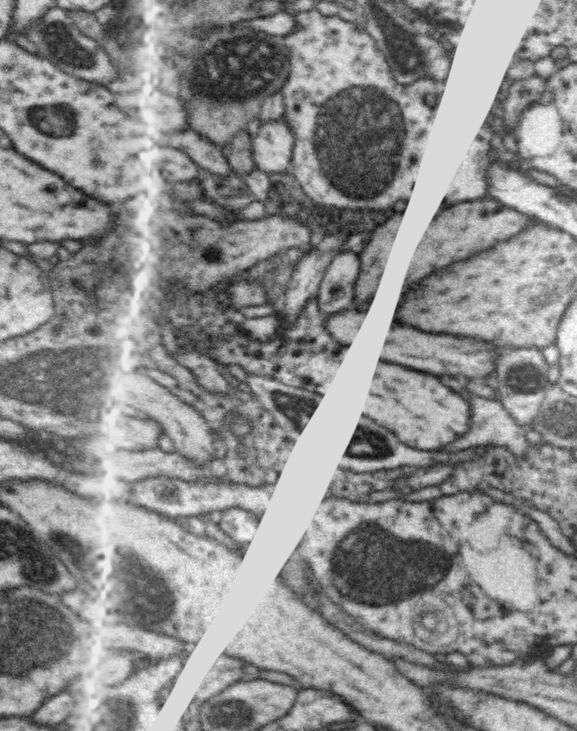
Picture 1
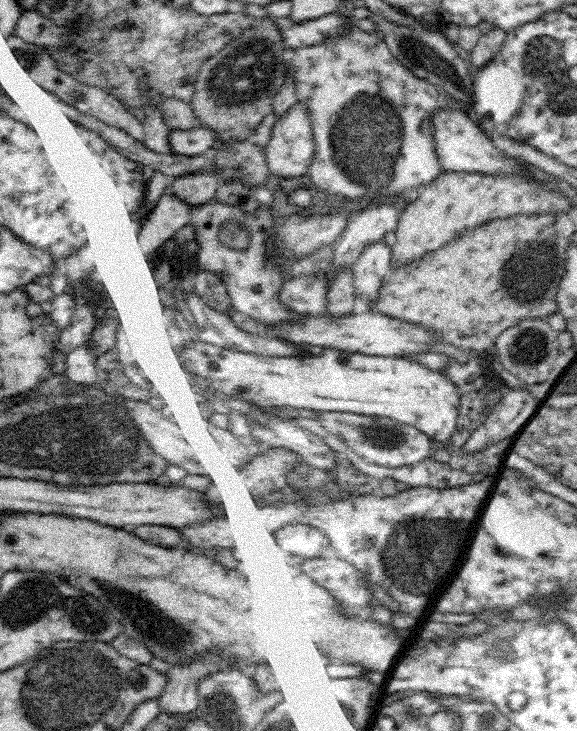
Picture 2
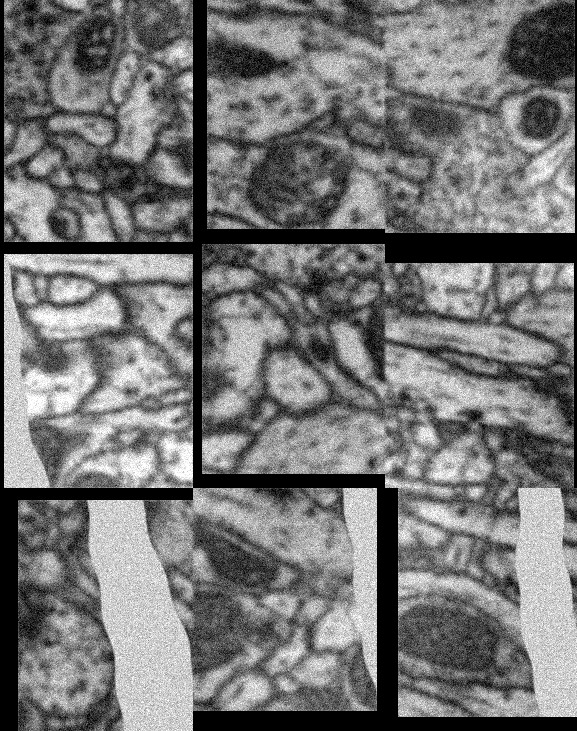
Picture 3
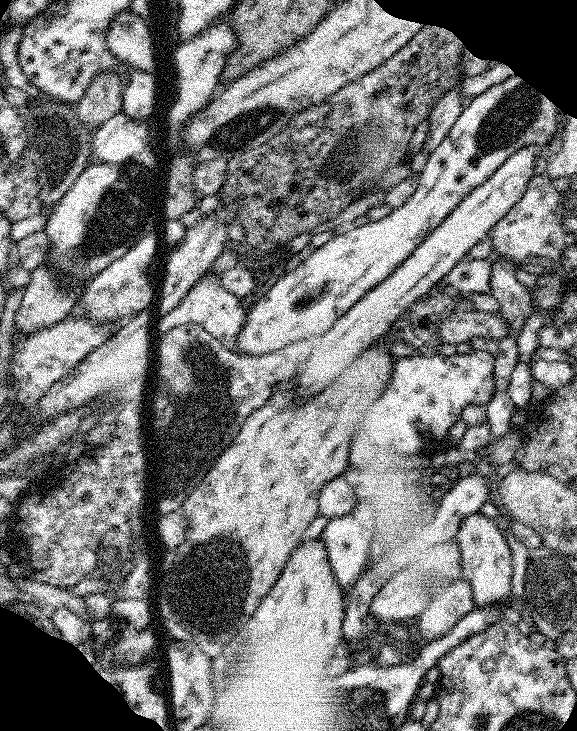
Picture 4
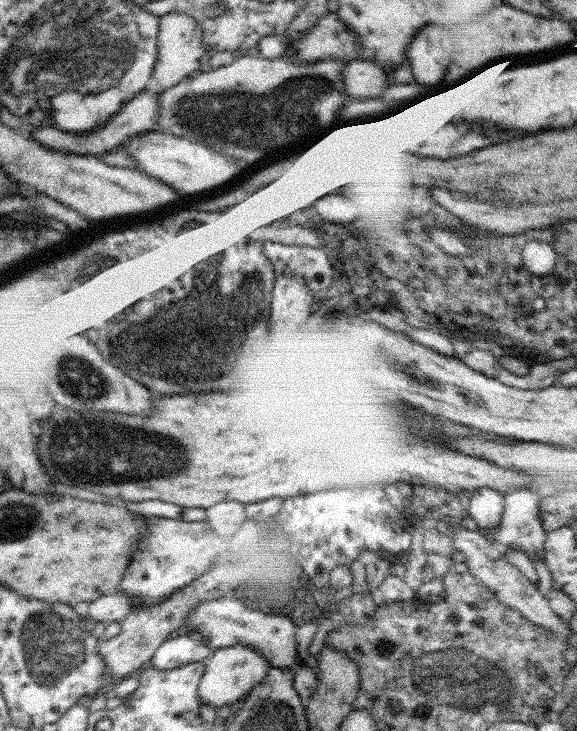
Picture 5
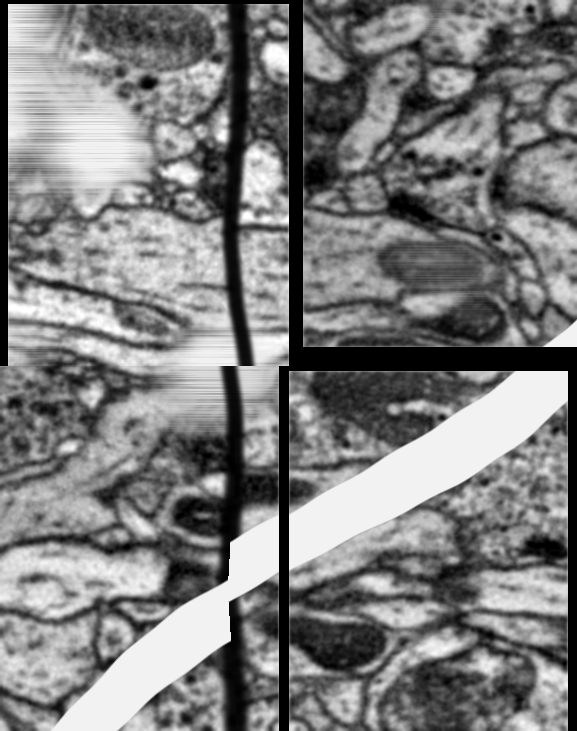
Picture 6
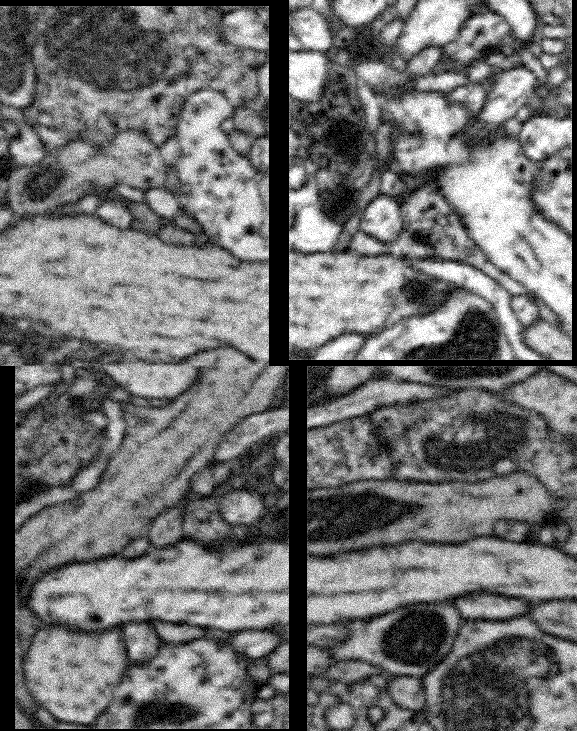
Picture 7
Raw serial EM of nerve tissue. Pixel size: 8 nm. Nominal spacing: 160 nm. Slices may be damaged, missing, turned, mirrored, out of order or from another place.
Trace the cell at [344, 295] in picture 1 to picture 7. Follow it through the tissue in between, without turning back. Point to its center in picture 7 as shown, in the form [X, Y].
[383, 216]

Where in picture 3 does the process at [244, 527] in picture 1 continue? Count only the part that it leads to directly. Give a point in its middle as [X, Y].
[64, 289]

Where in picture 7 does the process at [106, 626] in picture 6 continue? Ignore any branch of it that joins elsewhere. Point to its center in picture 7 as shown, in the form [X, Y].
[144, 643]

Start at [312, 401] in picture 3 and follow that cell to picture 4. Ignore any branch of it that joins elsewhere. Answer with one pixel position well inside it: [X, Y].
[404, 596]

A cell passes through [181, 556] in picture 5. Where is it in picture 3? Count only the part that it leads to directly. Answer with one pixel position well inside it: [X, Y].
[220, 452]

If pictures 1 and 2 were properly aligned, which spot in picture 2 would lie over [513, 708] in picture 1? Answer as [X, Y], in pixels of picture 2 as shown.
[550, 655]

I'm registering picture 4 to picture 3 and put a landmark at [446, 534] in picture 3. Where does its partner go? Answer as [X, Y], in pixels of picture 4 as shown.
[448, 211]

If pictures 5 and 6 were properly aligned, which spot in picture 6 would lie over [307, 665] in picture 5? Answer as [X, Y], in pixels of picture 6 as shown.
[273, 57]

